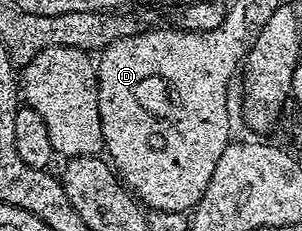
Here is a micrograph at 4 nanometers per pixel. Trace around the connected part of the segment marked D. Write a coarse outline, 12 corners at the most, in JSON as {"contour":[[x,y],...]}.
{"contour":[[235,16],[98,57],[103,147],[157,212],[232,139]]}

